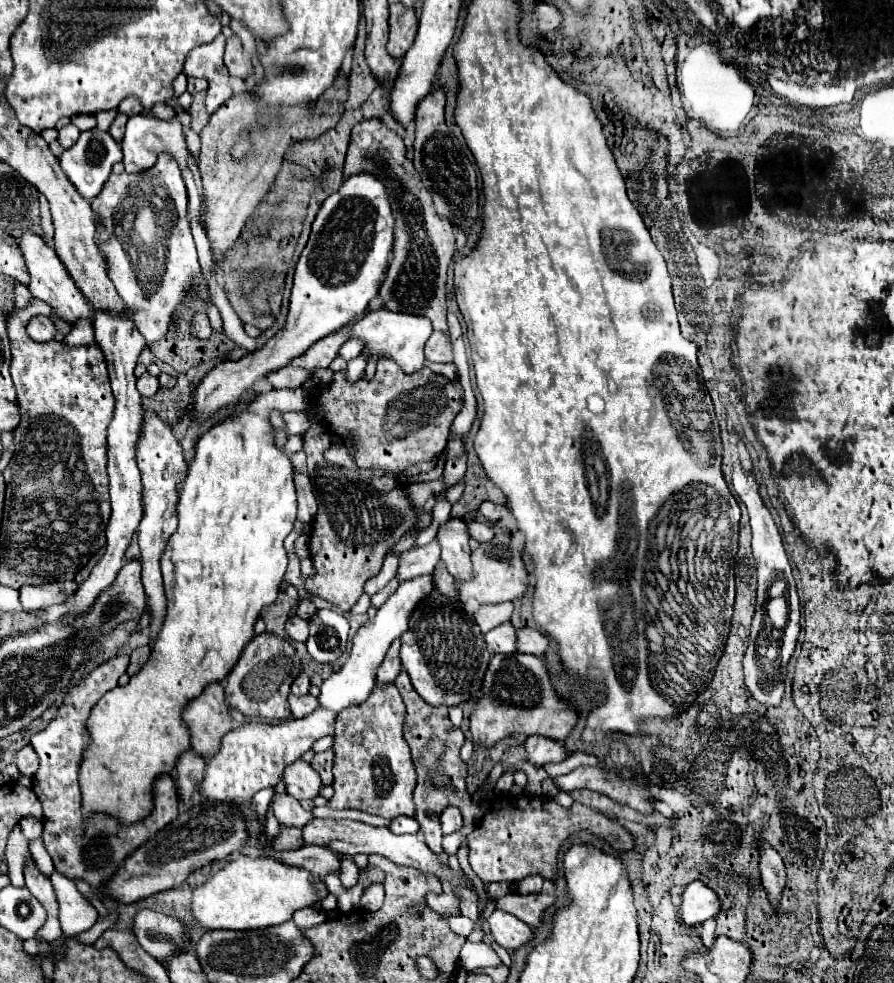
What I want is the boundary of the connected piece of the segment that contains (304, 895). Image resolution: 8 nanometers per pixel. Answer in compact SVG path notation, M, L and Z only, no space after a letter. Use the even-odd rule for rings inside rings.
M262 856L234 858L208 882L192 888L190 916L204 930L258 930L282 924L290 920L296 910L312 906L316 896L320 896L320 900L328 896L324 884L320 884L320 892L314 892L312 884L308 884L308 876L312 874L306 870L298 870Z

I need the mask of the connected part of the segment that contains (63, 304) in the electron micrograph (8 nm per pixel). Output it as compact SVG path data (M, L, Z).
M24 232L20 236L18 248L26 260L26 268L30 274L30 284L28 290L32 292L34 298L44 300L46 304L56 308L56 314L66 320L68 324L74 324L78 318L94 318L94 308L86 302L86 298L82 296L82 292L76 288L74 280L68 276L68 270L64 268L64 264L60 262L60 258L56 256L54 248L50 248L38 234L32 232Z

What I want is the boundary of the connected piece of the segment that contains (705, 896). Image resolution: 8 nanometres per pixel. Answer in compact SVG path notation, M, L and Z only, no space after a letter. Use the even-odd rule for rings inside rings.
M692 882L684 888L680 902L680 918L686 926L698 926L720 912L720 900L714 890L702 882Z

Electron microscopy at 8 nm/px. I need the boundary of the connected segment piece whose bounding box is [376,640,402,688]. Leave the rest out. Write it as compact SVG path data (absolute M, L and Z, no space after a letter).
M394 640L386 652L386 658L384 658L384 664L380 666L380 672L378 672L378 686L386 686L386 684L392 684L396 680L396 676L400 674L402 666L400 666L400 658L398 658L398 650L400 650L400 640Z

